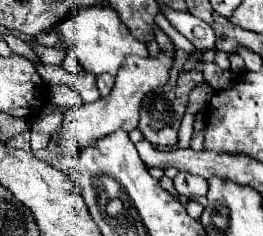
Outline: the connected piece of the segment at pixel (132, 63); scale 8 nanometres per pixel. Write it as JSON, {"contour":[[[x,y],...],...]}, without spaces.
{"contour":[[[160,51],[156,59],[154,57],[148,57],[148,59],[126,57],[126,61],[122,63],[122,69],[116,75],[116,83],[112,87],[112,93],[108,97],[100,97],[94,103],[82,103],[74,109],[68,109],[64,115],[62,131],[60,131],[64,135],[54,137],[54,141],[48,143],[48,149],[58,149],[60,153],[66,153],[66,155],[80,153],[80,149],[94,143],[98,137],[104,137],[104,135],[114,133],[118,129],[124,129],[124,131],[136,129],[142,99],[150,91],[154,91],[158,85],[168,83],[172,63],[174,63],[174,53],[166,53],[166,51]]]}

